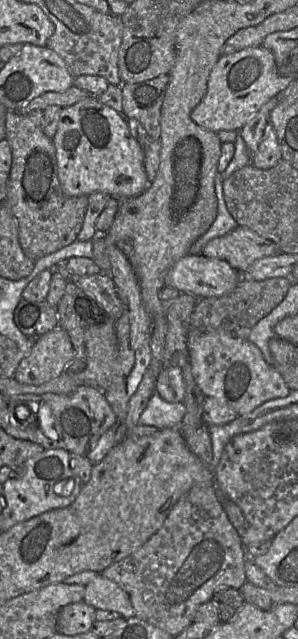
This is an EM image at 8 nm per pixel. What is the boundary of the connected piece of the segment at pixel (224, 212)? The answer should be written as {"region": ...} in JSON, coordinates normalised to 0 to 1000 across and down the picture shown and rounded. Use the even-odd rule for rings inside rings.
{"region":[[[732,266],[721,275],[721,300],[732,313],[728,340],[705,357],[648,380],[638,388],[638,396],[644,397],[674,397],[685,385],[705,376],[752,369],[802,354],[762,327],[748,302],[745,275]]]}

